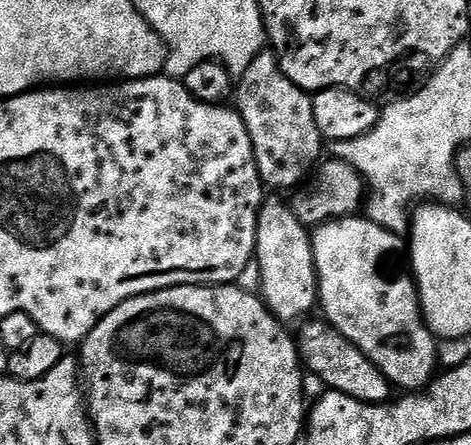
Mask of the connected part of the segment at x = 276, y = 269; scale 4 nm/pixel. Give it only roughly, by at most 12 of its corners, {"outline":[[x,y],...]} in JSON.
{"outline":[[287,200],[258,208],[260,298],[283,325],[318,303],[307,224]]}

